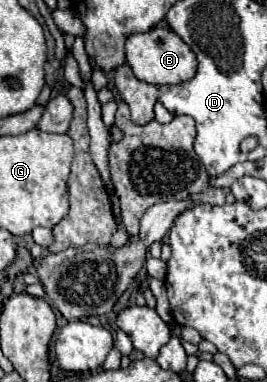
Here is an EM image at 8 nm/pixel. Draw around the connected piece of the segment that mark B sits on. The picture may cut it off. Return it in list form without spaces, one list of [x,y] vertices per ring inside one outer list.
[[[153,27],[147,33],[135,33],[127,39],[127,63],[131,65],[137,79],[151,85],[177,85],[195,77],[197,57],[191,47],[171,29]]]

